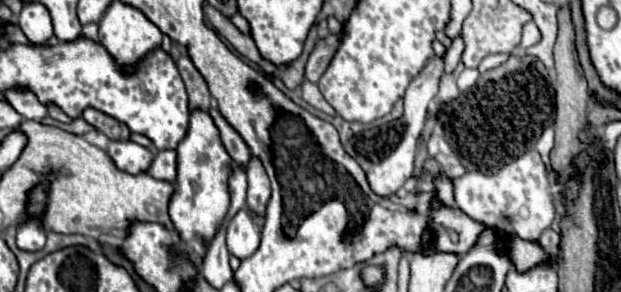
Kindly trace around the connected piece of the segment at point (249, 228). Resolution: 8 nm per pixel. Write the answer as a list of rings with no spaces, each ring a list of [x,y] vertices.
[[[238,210],[236,216],[226,224],[226,244],[230,254],[240,260],[252,256],[258,250],[260,234],[248,210]]]

